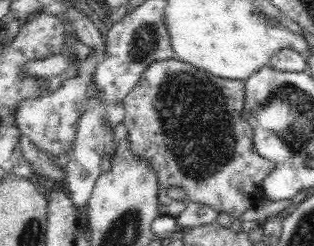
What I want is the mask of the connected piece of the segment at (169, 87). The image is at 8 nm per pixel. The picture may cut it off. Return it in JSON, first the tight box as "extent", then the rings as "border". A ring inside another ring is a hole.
{"extent":[122,57,273,220],"border":[[[174,57],[152,61],[122,101],[130,154],[145,158],[156,173],[160,215],[178,217],[186,206],[187,200],[172,200],[167,195],[170,187],[184,189],[190,201],[210,206],[219,213],[226,212],[234,220],[238,220],[246,210],[264,198],[260,188],[263,180],[272,172],[273,162],[256,152],[252,127],[242,118],[246,94],[244,85],[242,80],[214,76]]]}

